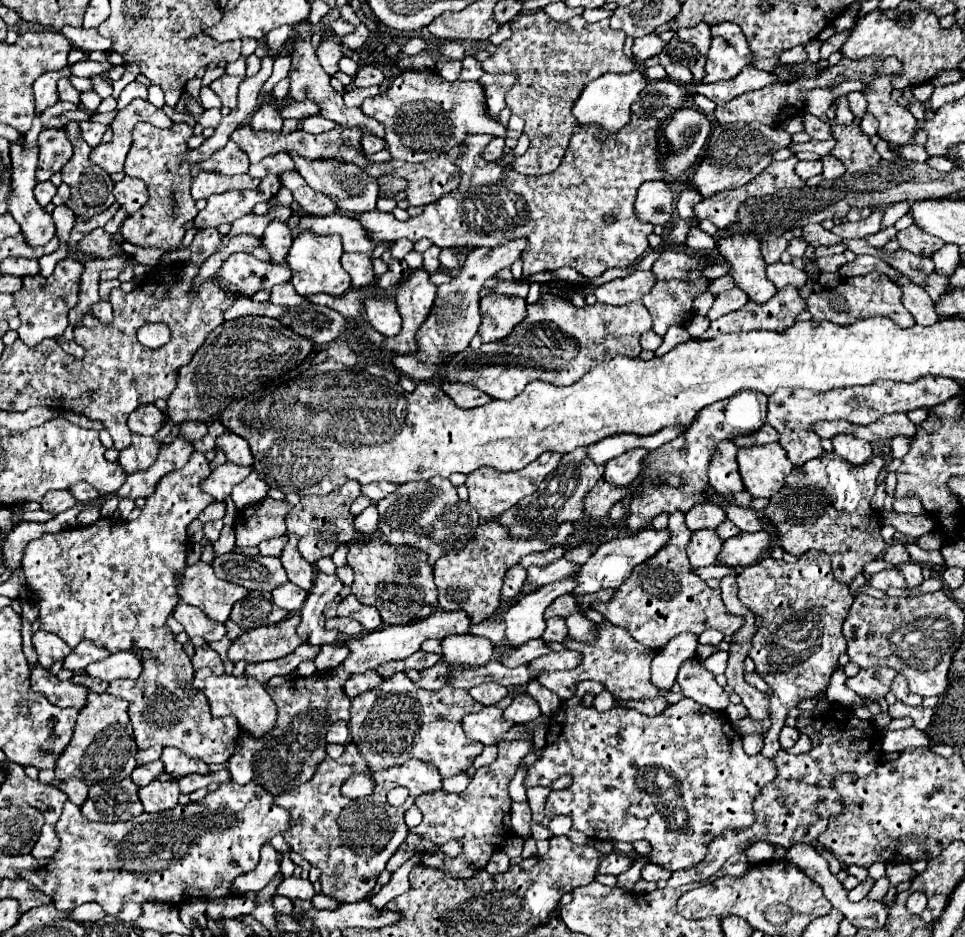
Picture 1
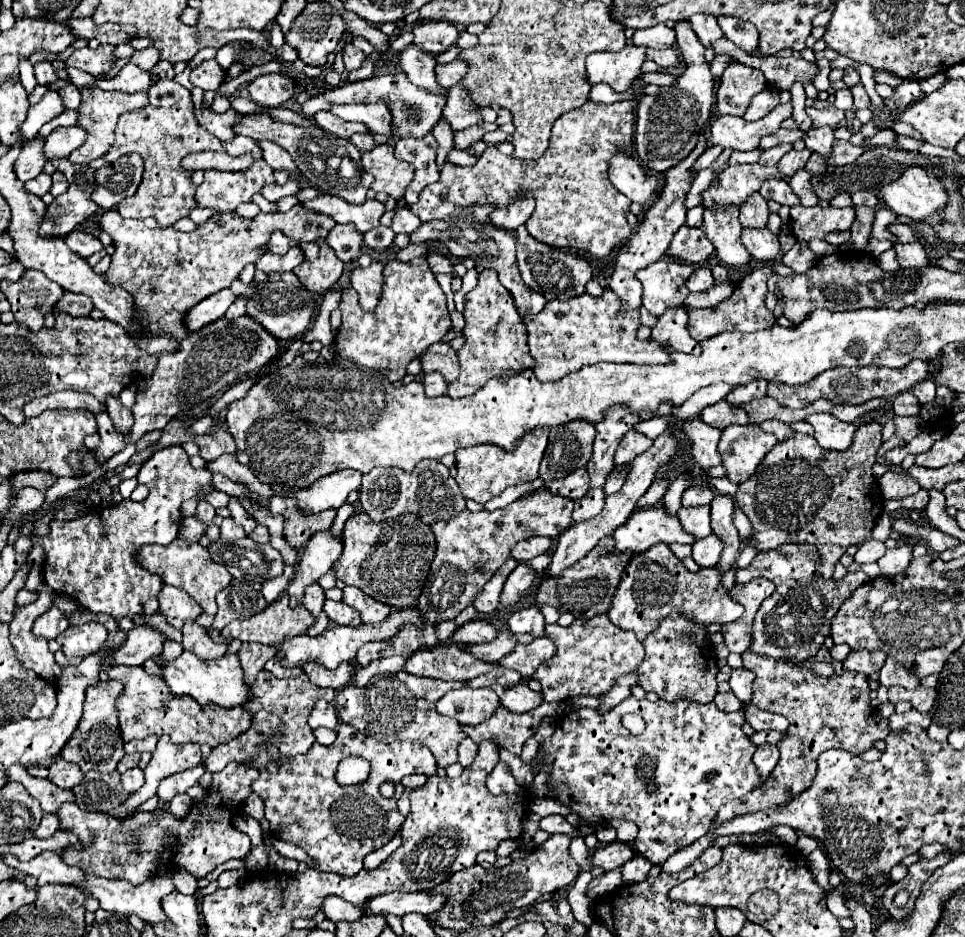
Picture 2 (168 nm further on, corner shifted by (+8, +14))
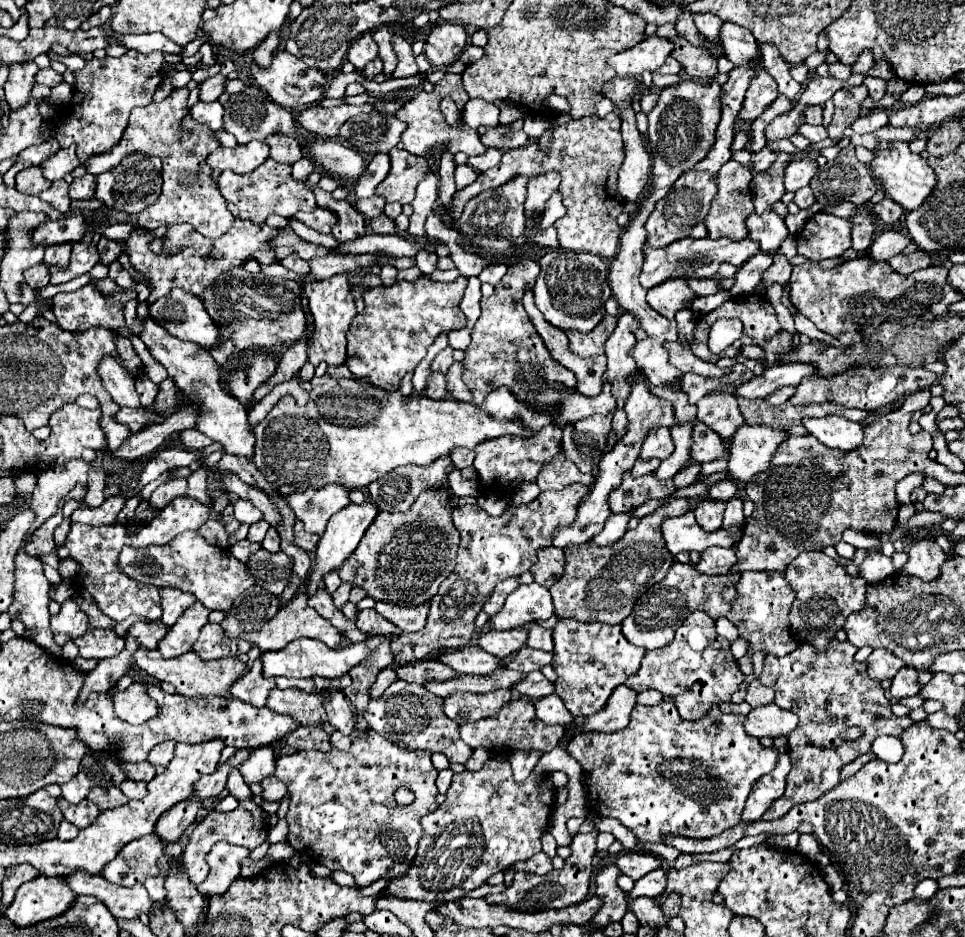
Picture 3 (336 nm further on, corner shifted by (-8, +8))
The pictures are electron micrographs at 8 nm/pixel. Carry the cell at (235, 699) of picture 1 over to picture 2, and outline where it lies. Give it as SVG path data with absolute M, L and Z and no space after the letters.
M182 652L180 658L164 666L162 676L174 694L188 694L200 706L216 704L224 708L234 708L234 706L244 706L244 702L252 698L252 688L246 684L244 670L236 654L228 654L222 658L214 658L214 660L200 660L192 652Z

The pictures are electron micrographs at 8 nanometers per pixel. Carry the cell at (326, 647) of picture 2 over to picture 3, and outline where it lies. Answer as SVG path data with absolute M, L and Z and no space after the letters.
M372 636L364 644L350 644L346 648L332 650L332 648L324 646L320 640L300 638L282 650L260 654L262 676L266 676L266 678L270 678L270 676L274 676L274 678L278 678L278 676L286 676L286 678L314 678L314 676L338 678L338 676L346 674L350 668L354 668L354 664L360 664L360 660L364 660L380 644L380 640L384 640L384 636Z

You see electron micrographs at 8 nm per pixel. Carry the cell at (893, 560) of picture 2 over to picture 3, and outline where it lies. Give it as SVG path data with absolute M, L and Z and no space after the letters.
M926 536L910 548L908 562L900 572L908 576L918 576L924 582L932 582L940 576L940 568L946 560L948 560L948 554L936 544L936 538Z

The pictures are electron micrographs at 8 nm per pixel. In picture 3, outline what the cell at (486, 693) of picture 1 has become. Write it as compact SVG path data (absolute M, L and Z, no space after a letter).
M530 672L526 676L526 680L516 684L516 688L512 688L512 690L518 690L522 696L526 696L530 700L540 700L554 692L554 684L550 680L546 680L542 672Z

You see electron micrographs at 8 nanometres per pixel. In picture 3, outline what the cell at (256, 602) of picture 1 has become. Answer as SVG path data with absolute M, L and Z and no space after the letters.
M252 586L240 598L234 600L232 608L226 612L222 620L224 634L228 638L238 638L242 632L260 630L270 618L280 610L280 598L264 592L264 588Z

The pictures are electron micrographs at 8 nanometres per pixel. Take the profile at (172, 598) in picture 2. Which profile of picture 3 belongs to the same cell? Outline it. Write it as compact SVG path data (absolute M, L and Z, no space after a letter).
M172 588L160 590L160 598L162 598L162 610L164 610L162 622L168 626L176 624L176 620L184 614L184 610L196 602L196 598L192 594L172 590Z

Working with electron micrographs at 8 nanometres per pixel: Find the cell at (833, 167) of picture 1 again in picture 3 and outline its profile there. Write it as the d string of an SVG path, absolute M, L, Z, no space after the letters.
M854 86L854 88L842 88L832 96L834 102L834 118L832 124L828 126L828 134L834 140L840 140L842 132L850 128L850 124L860 116L860 104L868 96L864 86Z

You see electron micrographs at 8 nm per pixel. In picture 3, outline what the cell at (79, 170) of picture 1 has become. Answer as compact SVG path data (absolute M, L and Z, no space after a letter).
M58 244L58 246L46 248L44 264L52 264L52 266L64 270L70 264L70 252L72 252L72 244Z

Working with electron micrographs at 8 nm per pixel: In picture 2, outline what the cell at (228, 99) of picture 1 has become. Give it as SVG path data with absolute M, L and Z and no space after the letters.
M206 60L192 70L190 82L202 90L218 90L226 78L226 70L216 60Z

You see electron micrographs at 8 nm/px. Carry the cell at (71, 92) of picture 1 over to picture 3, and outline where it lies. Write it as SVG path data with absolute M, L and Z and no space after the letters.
M44 68L36 72L36 84L44 84L44 86L58 86L62 82L62 76L58 72L54 72L52 68Z

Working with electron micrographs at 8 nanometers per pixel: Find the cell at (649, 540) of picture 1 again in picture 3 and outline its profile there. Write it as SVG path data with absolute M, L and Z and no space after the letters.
M688 510L684 516L668 518L662 522L662 532L666 546L672 554L678 554L682 550L686 552L704 552L710 546L722 546L732 548L734 542L742 538L744 528L742 526L730 526L720 528L716 532L706 532L694 518L694 512Z

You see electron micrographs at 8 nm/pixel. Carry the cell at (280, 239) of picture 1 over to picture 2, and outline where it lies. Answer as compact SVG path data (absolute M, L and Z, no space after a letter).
M276 230L276 232L270 234L268 248L270 248L272 252L276 252L276 254L284 254L284 252L288 252L288 248L290 248L290 238L288 238L286 234L282 234L280 230Z

